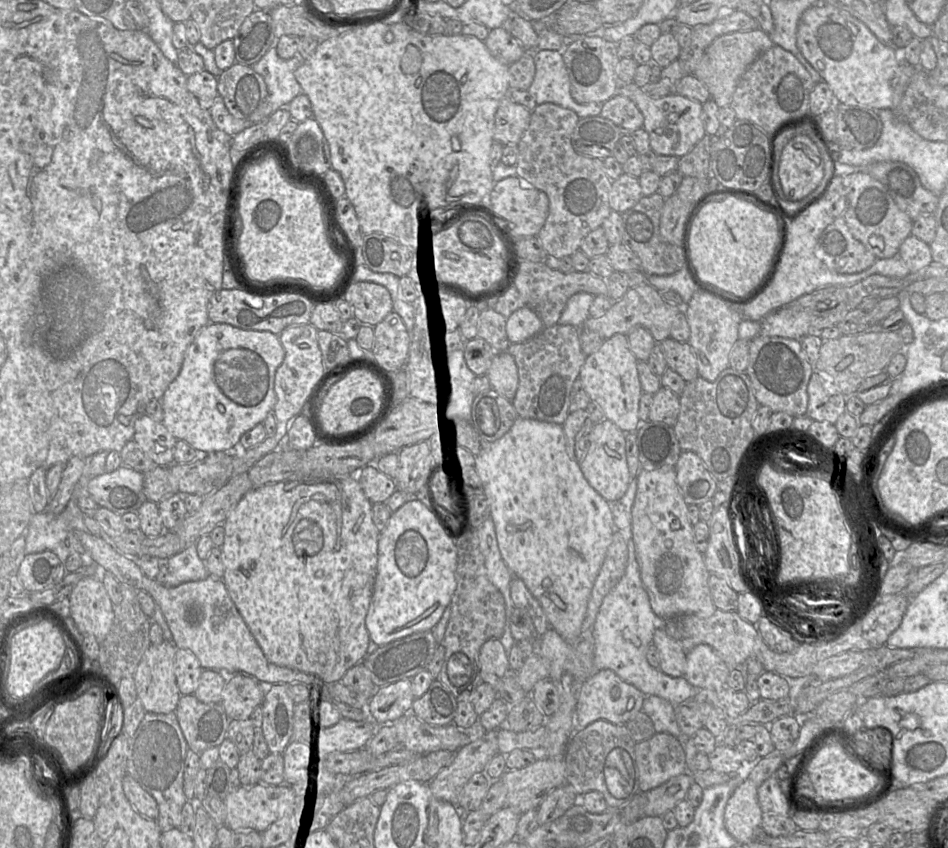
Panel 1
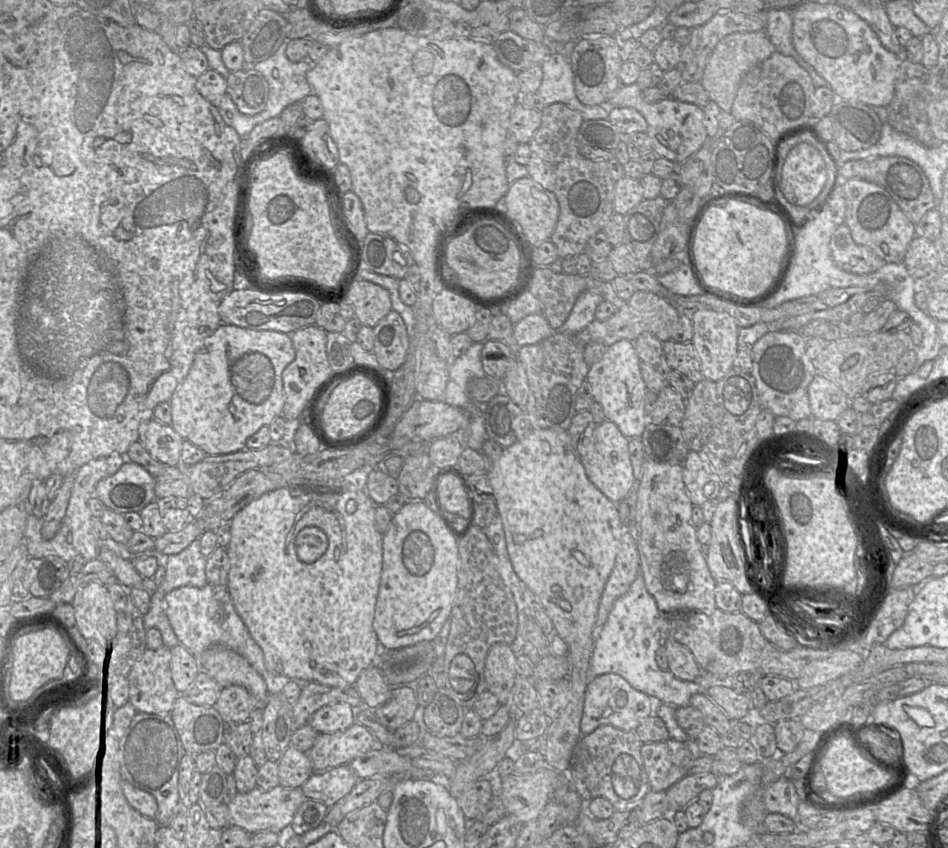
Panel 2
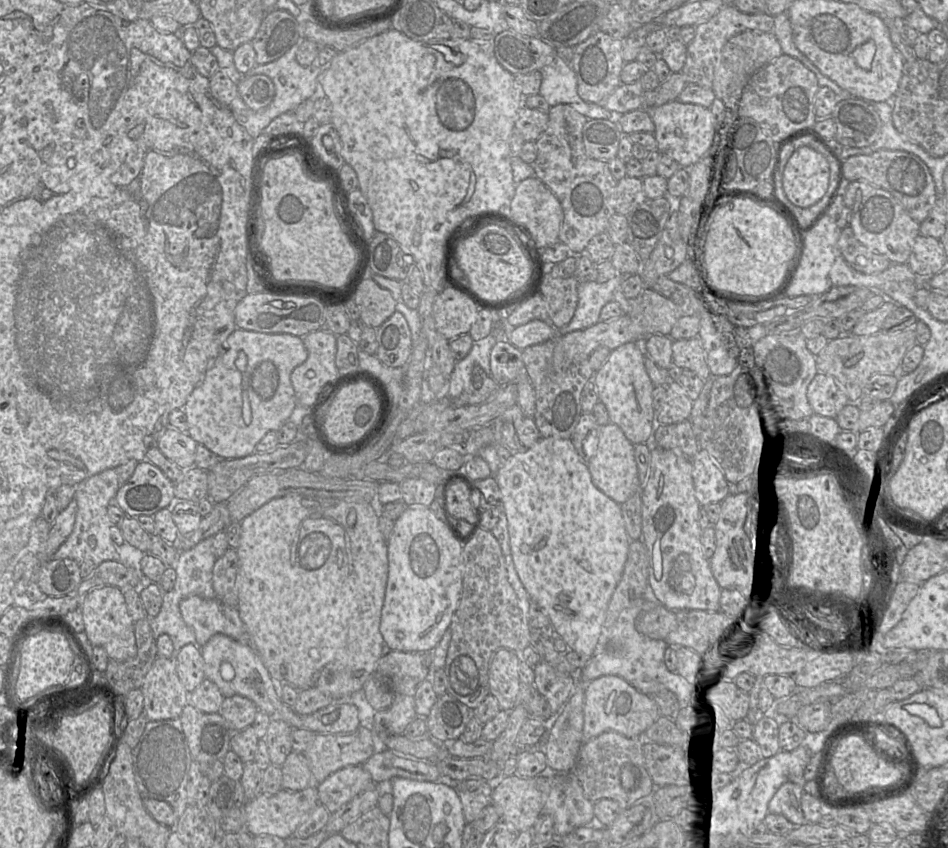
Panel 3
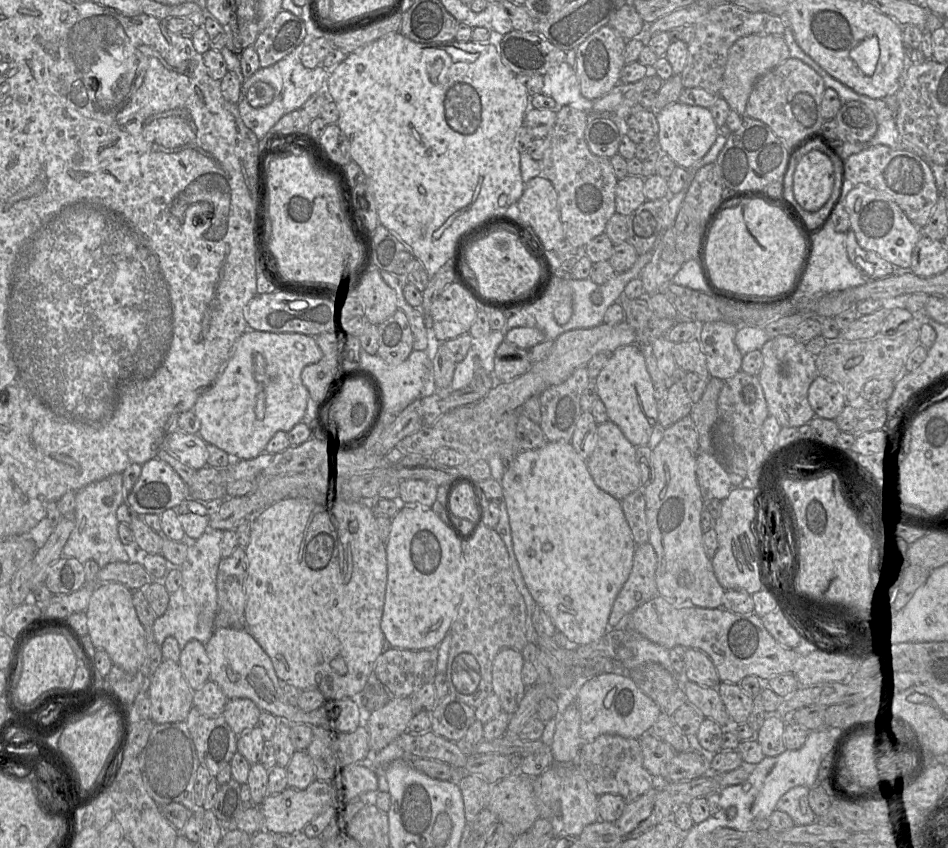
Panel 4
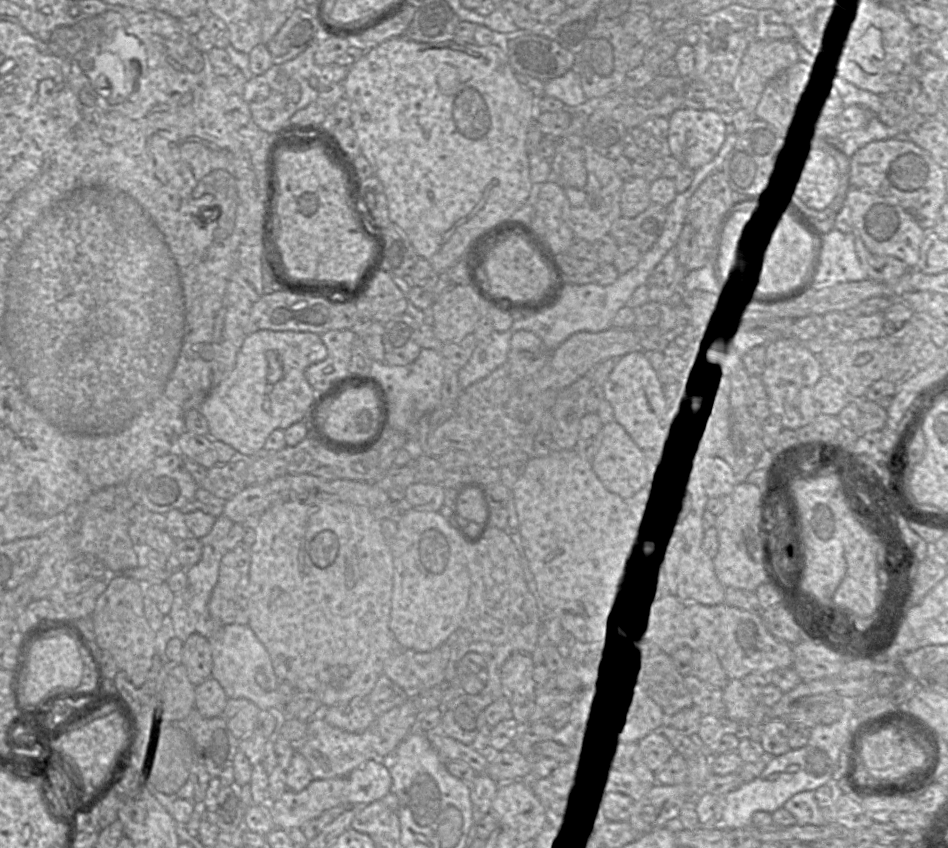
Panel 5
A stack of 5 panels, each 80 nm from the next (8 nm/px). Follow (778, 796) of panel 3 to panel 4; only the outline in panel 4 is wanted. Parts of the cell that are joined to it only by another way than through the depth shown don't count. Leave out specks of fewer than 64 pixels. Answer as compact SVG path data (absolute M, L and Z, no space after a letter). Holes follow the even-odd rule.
M796 786L786 792L776 805L776 809L787 813L795 825L807 825L817 821L817 816L808 803L809 789L806 786Z

